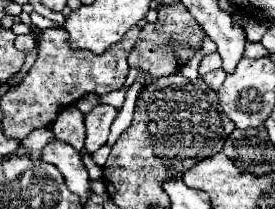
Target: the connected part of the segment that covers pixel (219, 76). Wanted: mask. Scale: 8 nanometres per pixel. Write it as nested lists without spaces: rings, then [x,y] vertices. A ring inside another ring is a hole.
[[[218,69],[218,71],[210,71],[210,73],[206,73],[204,77],[204,83],[208,85],[208,87],[212,87],[214,91],[218,91],[218,87],[224,83],[224,79],[226,79],[226,73],[222,71],[222,69]]]

